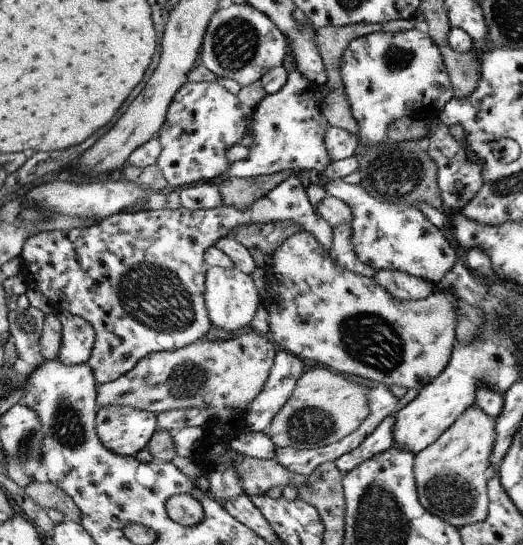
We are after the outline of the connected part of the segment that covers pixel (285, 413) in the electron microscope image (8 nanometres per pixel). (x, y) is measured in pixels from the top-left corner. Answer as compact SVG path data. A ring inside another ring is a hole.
M325 366L305 370L265 433L274 441L275 447L303 450L331 445L348 436L367 419L370 414L367 397L369 386L365 381L353 379Z

